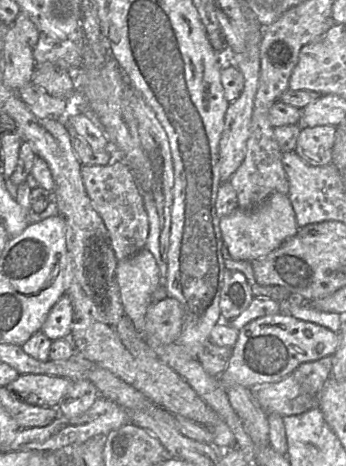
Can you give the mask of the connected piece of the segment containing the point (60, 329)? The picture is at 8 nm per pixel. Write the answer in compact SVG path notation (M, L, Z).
M65 294L51 308L41 330L52 342L59 339L70 338L72 322L72 301L71 298Z

